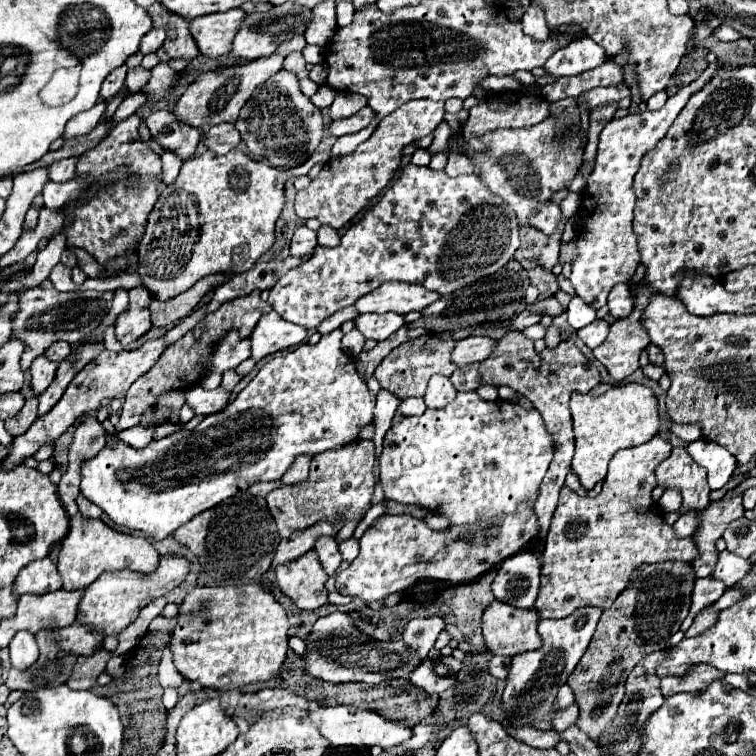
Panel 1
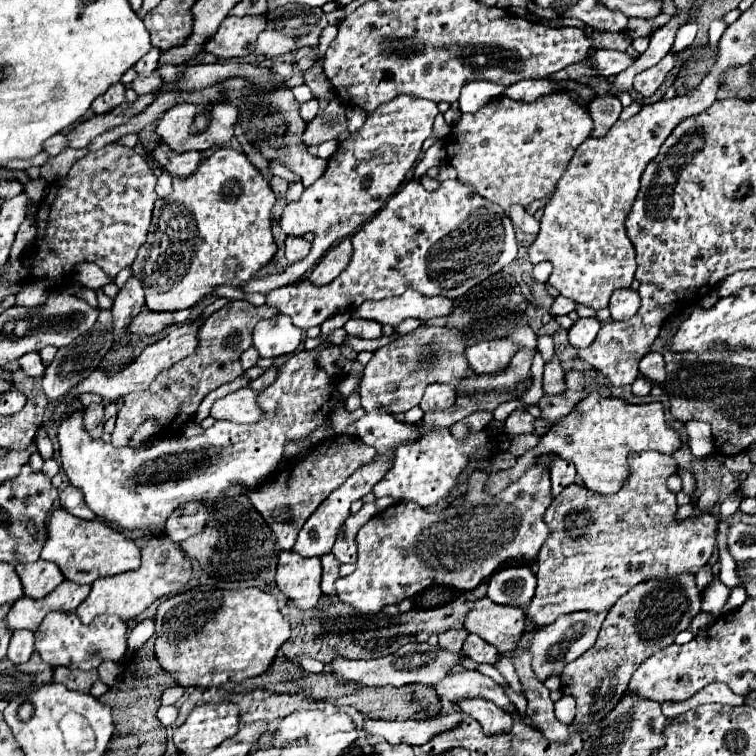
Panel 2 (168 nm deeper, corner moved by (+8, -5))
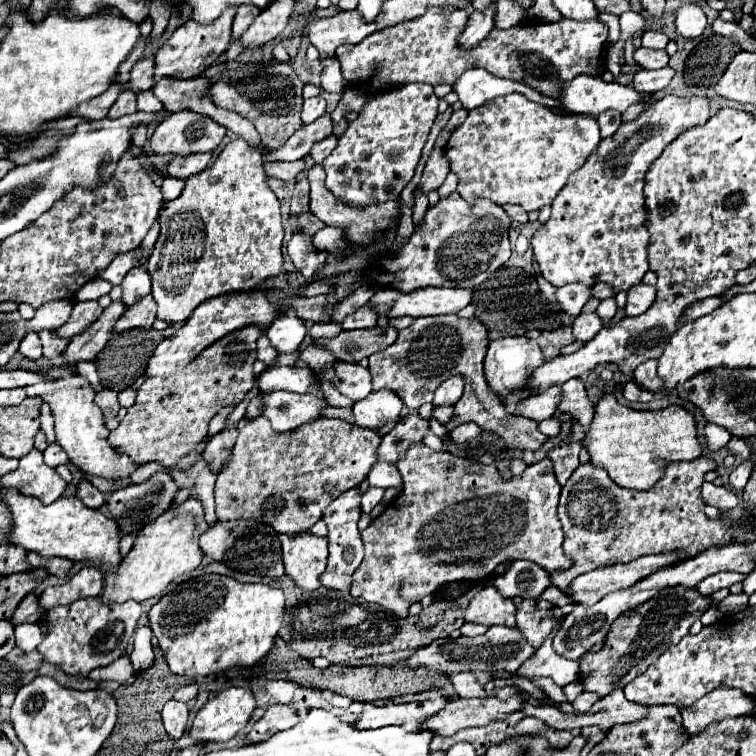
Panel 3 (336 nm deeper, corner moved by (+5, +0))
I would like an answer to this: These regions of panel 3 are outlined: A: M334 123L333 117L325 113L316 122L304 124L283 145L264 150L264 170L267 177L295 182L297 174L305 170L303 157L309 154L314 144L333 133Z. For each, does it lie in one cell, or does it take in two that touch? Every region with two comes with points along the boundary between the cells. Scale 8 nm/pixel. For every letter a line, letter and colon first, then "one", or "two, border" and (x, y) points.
A: two, border (302, 159), (283, 161), (265, 164)

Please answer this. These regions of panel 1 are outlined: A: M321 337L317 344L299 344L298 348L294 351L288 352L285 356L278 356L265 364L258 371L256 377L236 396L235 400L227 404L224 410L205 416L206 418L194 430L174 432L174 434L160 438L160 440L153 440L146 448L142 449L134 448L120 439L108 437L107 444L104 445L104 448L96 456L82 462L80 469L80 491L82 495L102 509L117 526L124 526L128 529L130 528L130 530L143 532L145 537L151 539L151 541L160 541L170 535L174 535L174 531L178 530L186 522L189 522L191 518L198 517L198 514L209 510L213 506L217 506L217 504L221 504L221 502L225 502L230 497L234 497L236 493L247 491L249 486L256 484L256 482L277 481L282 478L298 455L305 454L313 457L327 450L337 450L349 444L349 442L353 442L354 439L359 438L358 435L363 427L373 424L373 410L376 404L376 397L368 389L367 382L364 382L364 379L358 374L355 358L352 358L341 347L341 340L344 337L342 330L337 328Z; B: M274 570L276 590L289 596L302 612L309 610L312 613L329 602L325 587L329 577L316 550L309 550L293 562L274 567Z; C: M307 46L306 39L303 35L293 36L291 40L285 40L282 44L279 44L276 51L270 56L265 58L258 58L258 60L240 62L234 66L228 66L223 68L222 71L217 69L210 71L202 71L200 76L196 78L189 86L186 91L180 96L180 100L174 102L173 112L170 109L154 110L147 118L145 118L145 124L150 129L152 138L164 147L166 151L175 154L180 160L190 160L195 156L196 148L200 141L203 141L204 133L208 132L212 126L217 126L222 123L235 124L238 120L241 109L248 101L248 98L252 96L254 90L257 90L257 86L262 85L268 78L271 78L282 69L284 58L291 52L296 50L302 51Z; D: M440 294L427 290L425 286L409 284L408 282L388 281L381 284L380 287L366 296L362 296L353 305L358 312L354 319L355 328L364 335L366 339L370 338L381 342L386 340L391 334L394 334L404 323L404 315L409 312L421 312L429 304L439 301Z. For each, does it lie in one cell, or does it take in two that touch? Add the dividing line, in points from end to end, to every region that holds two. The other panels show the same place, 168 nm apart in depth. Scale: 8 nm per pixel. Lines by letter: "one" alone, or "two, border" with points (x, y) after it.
A: one
B: one
C: two, border (173, 112), (173, 115), (180, 122), (187, 123), (203, 134)
D: two, border (358, 314), (394, 311), (403, 317)

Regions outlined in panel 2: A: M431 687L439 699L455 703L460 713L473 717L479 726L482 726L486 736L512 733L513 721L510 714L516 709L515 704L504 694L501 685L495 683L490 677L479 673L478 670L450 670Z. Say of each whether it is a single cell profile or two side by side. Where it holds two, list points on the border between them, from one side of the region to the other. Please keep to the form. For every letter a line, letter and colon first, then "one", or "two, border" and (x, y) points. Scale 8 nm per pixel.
A: two, border (456, 704), (461, 698), (479, 697), (494, 702), (509, 714)

